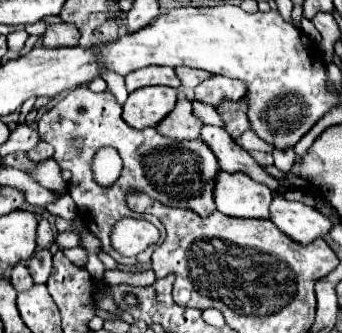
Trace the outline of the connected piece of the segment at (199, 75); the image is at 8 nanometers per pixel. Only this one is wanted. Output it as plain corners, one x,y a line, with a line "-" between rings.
176,68
178,78
182,80
184,88
196,88
200,82
204,82
206,78
210,78
212,74
206,70
192,70
192,68

